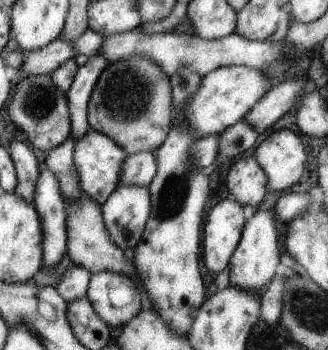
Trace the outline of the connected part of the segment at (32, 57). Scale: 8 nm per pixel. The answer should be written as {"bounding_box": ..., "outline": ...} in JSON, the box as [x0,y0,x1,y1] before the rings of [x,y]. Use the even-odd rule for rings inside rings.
{"bounding_box":[19,39,76,75],"outline":[[[56,39],[48,45],[44,45],[42,49],[36,51],[22,52],[22,65],[19,71],[24,75],[51,75],[64,61],[76,58],[72,39],[70,41],[62,41]]]}

